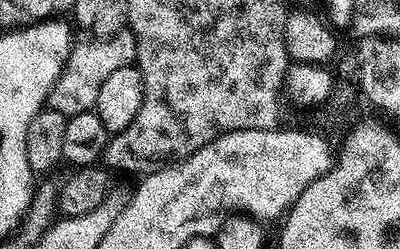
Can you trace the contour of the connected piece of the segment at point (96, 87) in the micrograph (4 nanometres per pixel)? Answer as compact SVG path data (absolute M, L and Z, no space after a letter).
M128 27L120 29L114 37L92 40L78 40L74 44L68 60L65 61L65 70L57 80L55 107L64 117L71 118L80 113L96 110L103 82L114 71L119 71L119 67L127 67L137 60L137 40Z

